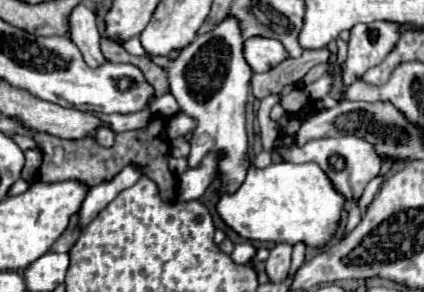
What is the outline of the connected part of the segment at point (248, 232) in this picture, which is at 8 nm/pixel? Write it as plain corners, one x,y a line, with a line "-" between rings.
274,162
264,170
250,166
238,194
218,200
218,214
246,240
286,242
290,246
302,242
310,248
324,248
336,234
344,204
346,198
334,188
318,164

